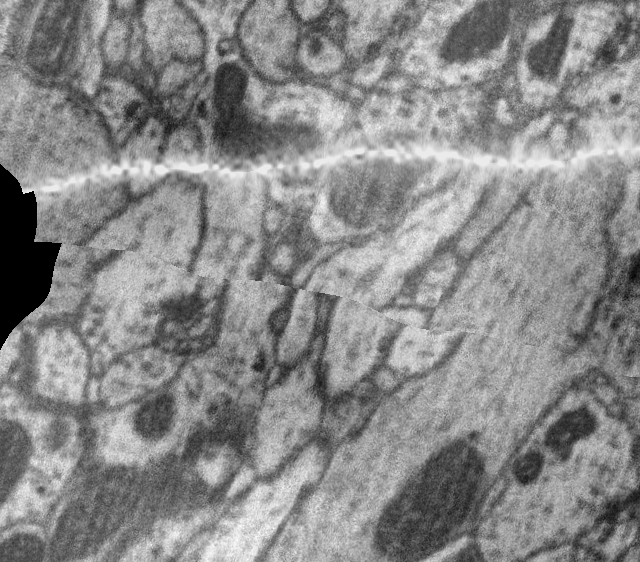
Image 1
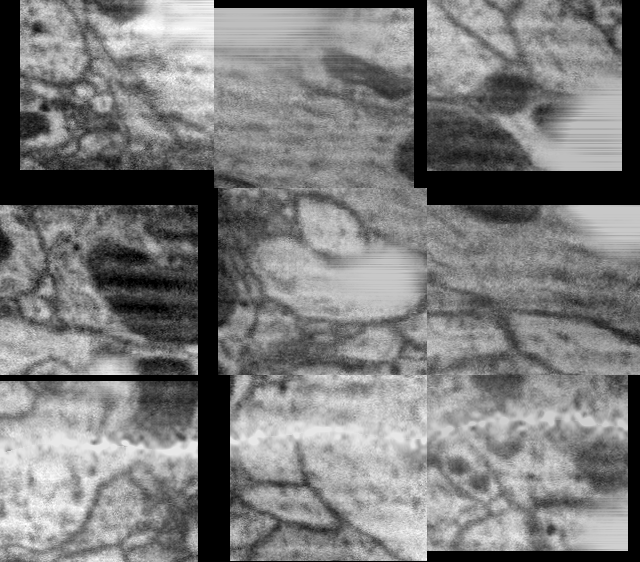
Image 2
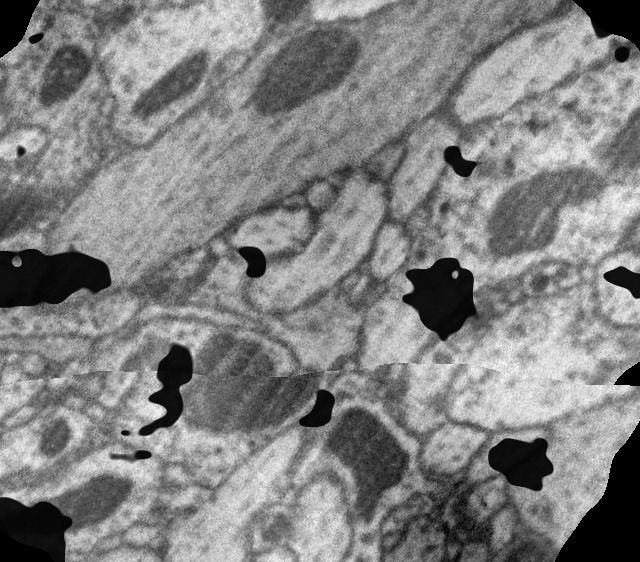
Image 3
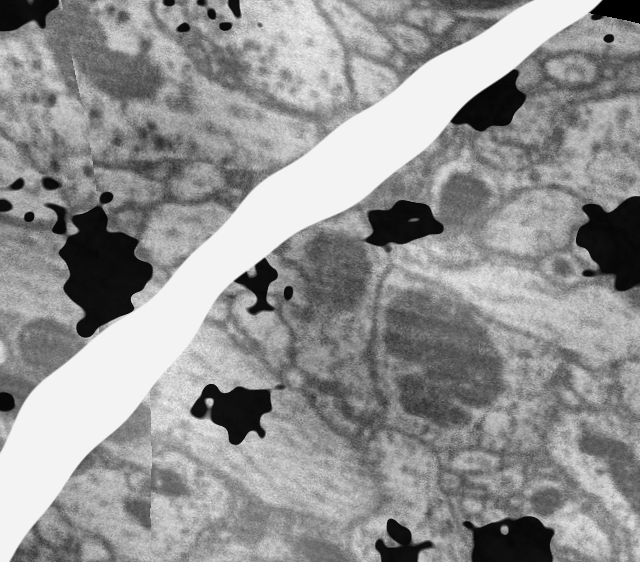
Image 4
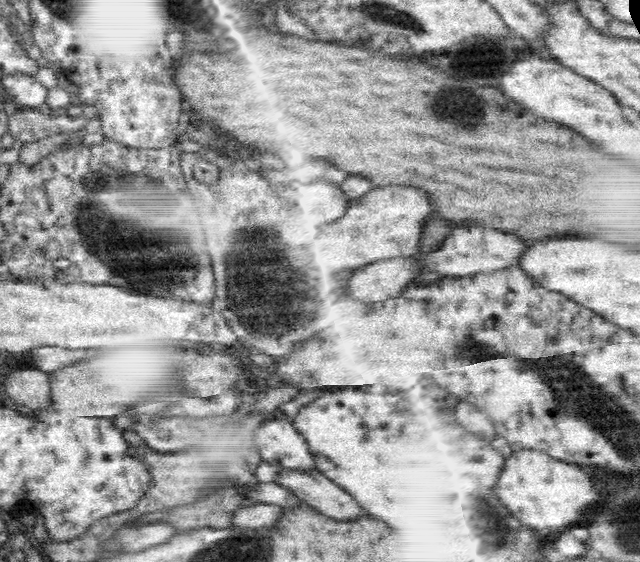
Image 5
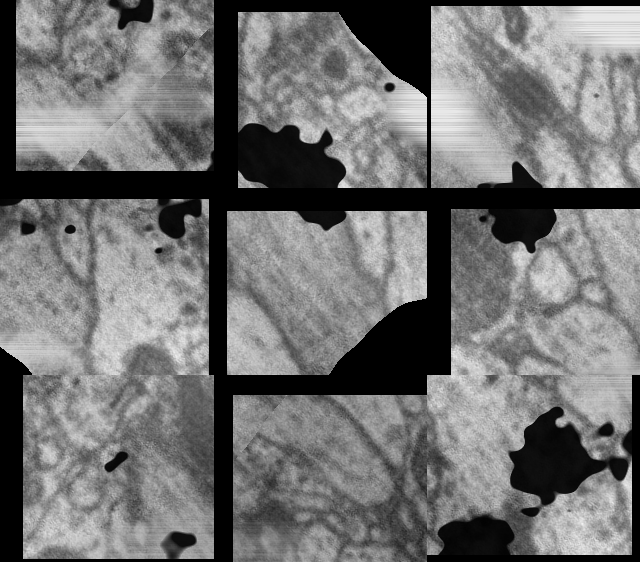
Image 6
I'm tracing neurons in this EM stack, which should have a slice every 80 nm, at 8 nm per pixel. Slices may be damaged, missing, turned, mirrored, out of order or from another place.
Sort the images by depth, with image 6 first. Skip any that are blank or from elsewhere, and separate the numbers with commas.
6, 5, 4, 3, 2, 1

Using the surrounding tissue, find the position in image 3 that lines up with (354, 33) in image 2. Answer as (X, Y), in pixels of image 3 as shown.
(124, 82)

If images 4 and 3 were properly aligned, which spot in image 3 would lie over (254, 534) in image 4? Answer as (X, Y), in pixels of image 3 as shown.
(90, 142)

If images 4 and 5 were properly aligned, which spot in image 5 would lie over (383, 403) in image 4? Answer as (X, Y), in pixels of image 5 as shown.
(175, 174)

